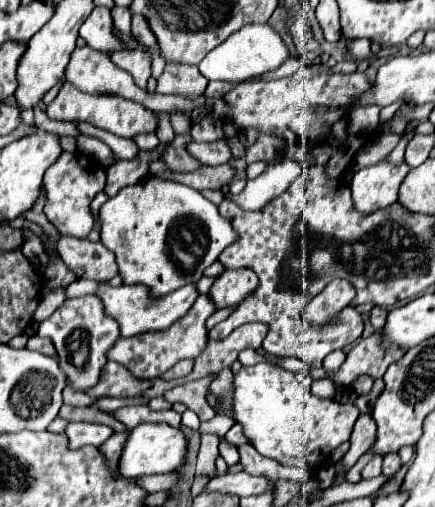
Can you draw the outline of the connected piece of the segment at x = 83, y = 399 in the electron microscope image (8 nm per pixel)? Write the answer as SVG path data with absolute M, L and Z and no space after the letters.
M65 383L65 389L63 389L63 401L67 405L77 405L77 407L89 407L91 405L91 397L87 397L85 393L79 393L75 391L69 383Z

